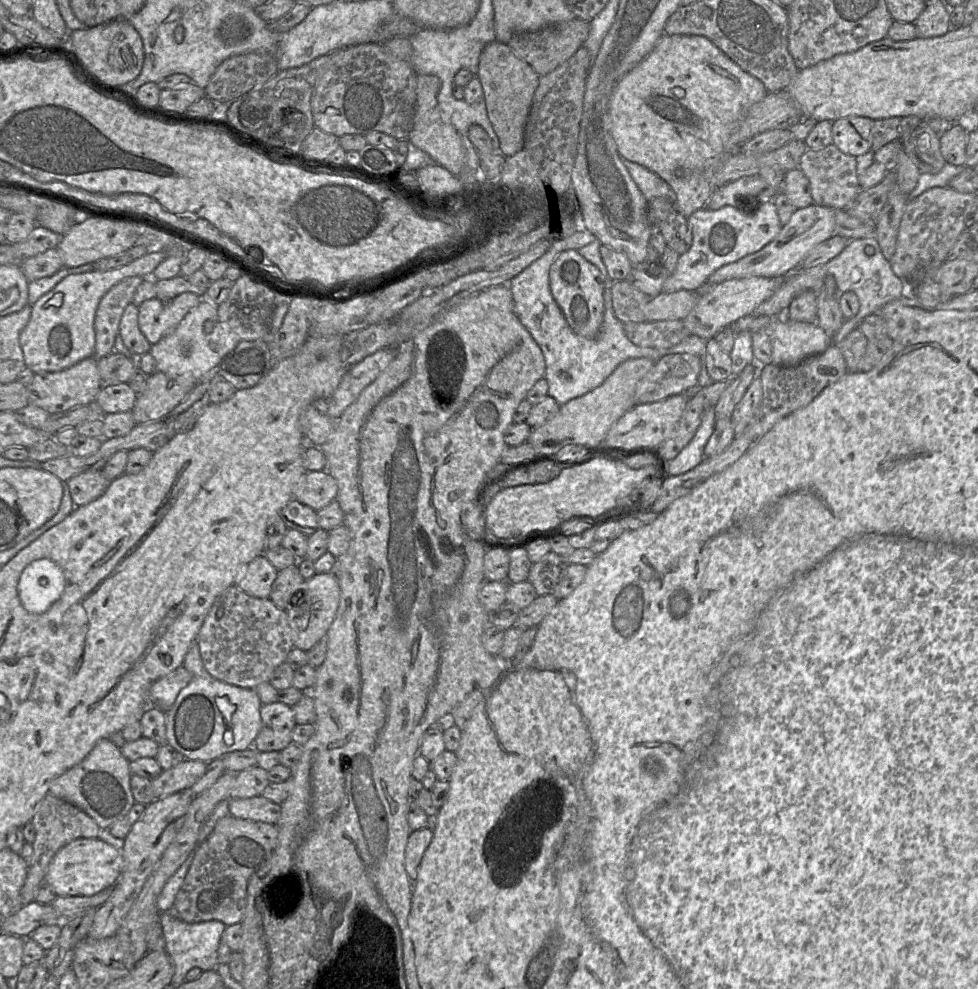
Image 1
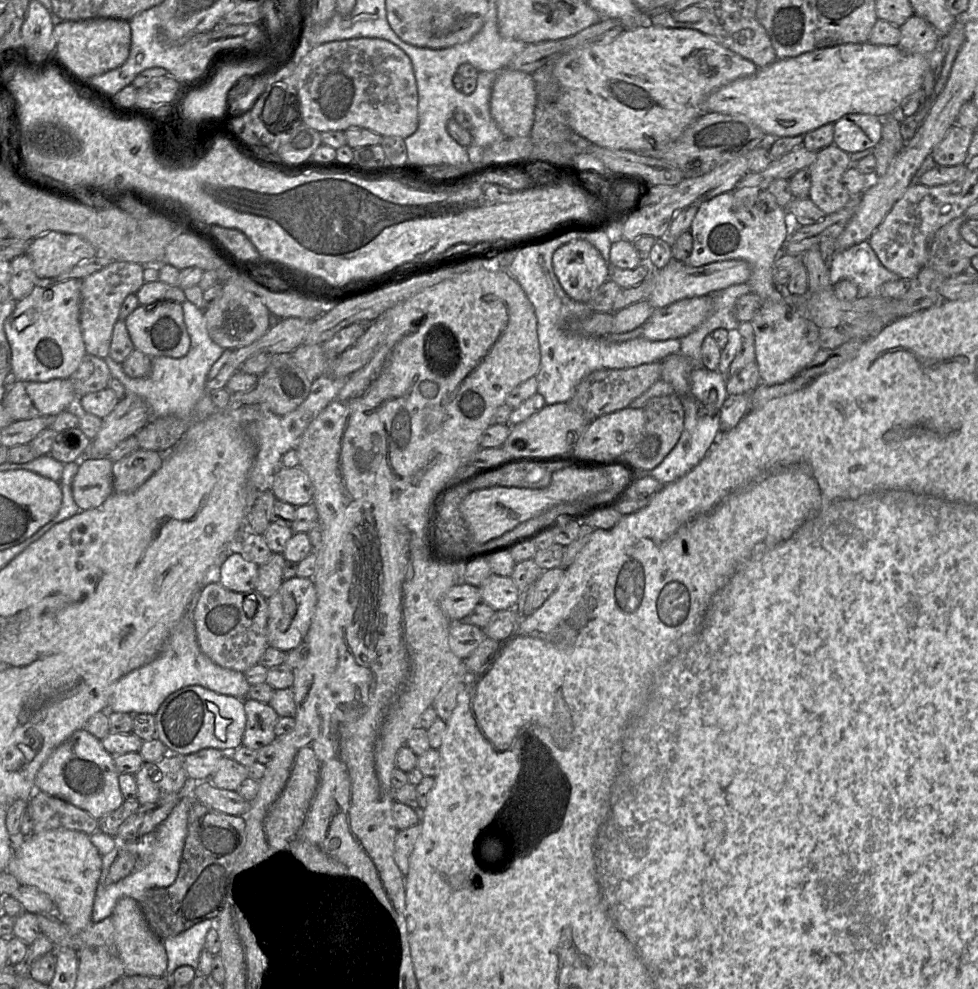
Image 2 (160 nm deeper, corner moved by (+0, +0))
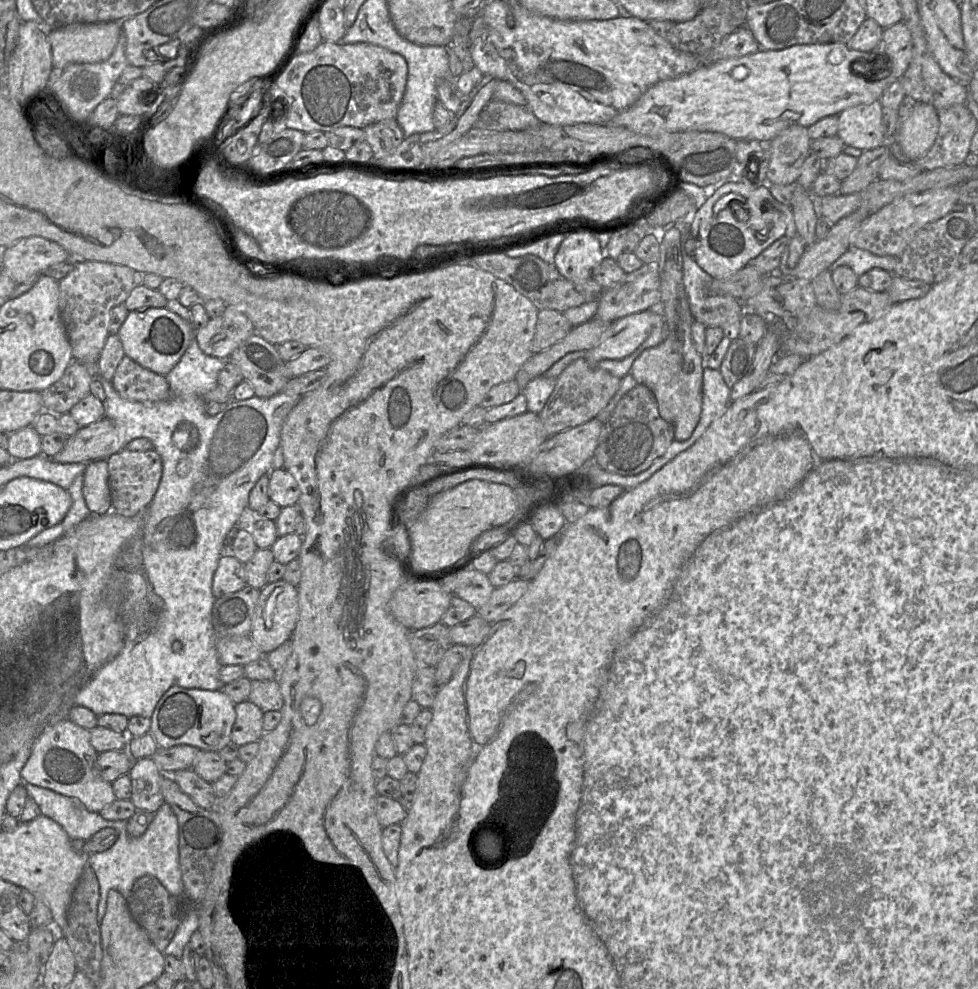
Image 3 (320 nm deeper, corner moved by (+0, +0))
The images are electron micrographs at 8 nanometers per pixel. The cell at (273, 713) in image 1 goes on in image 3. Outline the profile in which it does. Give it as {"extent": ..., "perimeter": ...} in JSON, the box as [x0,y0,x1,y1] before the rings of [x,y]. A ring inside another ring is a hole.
{"extent":[231,701,264,746],"perimeter":[[[250,701],[235,705],[236,721],[232,728],[231,741],[237,746],[257,742],[264,734],[264,712]]]}

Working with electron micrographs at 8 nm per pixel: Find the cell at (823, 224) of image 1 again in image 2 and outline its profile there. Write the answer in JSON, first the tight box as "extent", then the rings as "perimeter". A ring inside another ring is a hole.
{"extent":[646,259,750,309],"perimeter":[[[672,259],[664,268],[651,270],[648,278],[653,282],[653,291],[646,301],[654,309],[664,308],[683,299],[713,294],[732,285],[746,284],[750,275],[750,265],[743,260],[727,260],[691,267],[683,261]]]}

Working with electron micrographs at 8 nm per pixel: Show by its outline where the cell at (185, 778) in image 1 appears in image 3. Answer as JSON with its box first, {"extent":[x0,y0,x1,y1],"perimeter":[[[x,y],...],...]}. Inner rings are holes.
{"extent":[129,758,165,813],"perimeter":[[[151,758],[133,760],[129,771],[132,784],[130,800],[137,810],[156,813],[165,802],[160,789],[162,775]]]}

